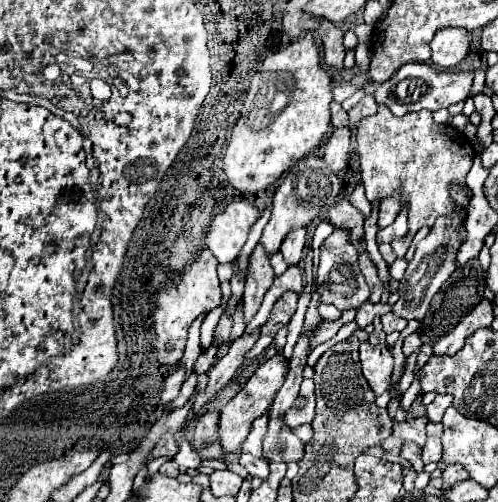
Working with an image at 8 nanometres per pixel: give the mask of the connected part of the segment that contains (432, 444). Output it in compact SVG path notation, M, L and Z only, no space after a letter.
M429 437L427 443L425 443L425 447L423 447L423 453L421 453L423 463L431 463L431 461L439 463L439 461L441 461L441 455L443 455L441 439L437 439L437 437Z

